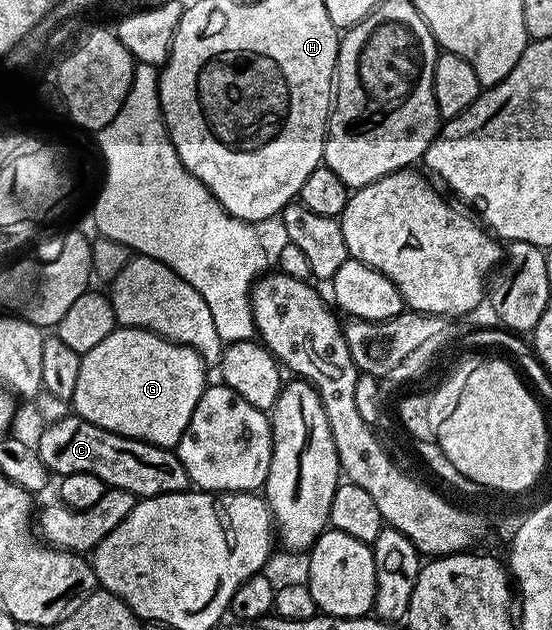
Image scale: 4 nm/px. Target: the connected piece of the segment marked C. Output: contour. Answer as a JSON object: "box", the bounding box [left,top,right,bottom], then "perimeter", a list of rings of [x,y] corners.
{"box":[37,414,189,498],"perimeter":[[[74,414],[67,415],[61,421],[46,425],[43,430],[39,440],[37,439],[39,457],[41,462],[45,462],[48,473],[55,475],[56,472],[56,477],[62,478],[69,474],[93,474],[97,478],[101,478],[101,482],[108,488],[120,488],[133,494],[136,498],[188,491],[189,481],[185,474],[185,466],[181,466],[178,455],[172,449],[110,432]]]}

